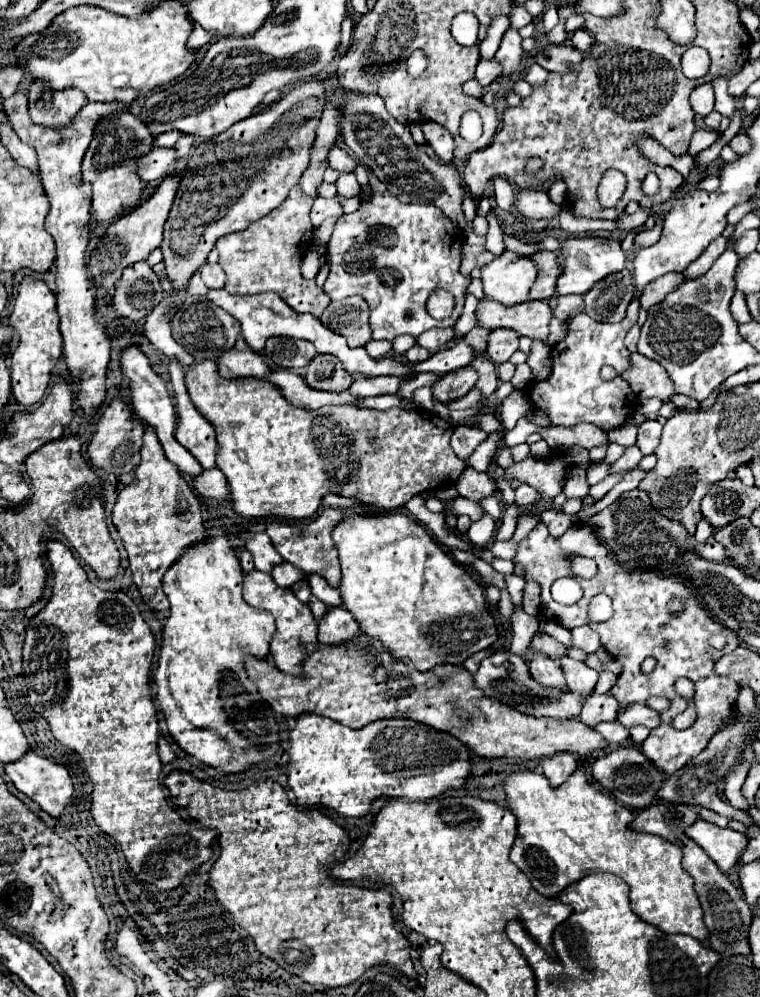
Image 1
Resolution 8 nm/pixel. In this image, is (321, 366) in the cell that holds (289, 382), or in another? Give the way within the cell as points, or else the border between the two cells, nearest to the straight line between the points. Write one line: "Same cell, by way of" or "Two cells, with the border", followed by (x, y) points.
Two cells, with the border (303, 375), (306, 380), (306, 383), (308, 383), (308, 385), (310, 387), (313, 387), (314, 389), (327, 392), (342, 392), (348, 390)

